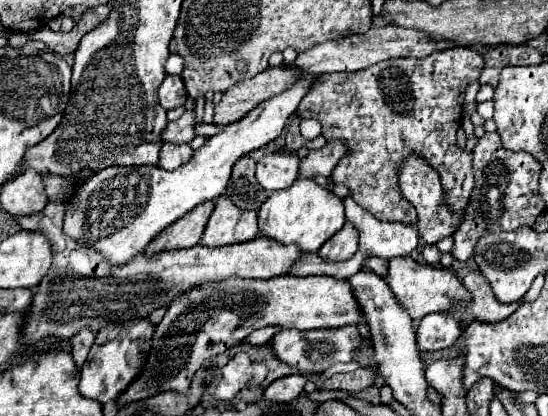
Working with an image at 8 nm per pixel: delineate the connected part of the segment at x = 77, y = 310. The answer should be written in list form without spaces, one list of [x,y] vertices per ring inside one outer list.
[[[52,201],[36,215],[16,217],[16,221],[20,223],[22,229],[46,235],[50,245],[52,245],[52,267],[44,275],[44,279],[40,281],[38,291],[34,293],[34,301],[30,305],[28,317],[26,317],[24,335],[28,337],[28,341],[38,341],[42,337],[70,339],[80,329],[90,329],[92,333],[98,333],[104,327],[118,325],[118,323],[124,323],[128,319],[136,319],[136,313],[140,311],[138,305],[144,305],[144,317],[148,317],[154,309],[168,307],[176,297],[180,297],[182,293],[188,293],[194,287],[200,287],[202,283],[224,281],[228,277],[244,277],[244,279],[280,277],[280,275],[286,275],[290,265],[300,257],[300,251],[296,245],[280,245],[278,241],[272,241],[272,239],[260,235],[256,239],[226,245],[226,247],[204,247],[198,243],[194,247],[160,253],[156,257],[146,257],[144,253],[140,253],[140,257],[132,259],[126,265],[110,265],[96,251],[86,249],[86,247],[78,245],[74,239],[66,237],[62,233],[62,219],[64,219],[64,203],[52,203]]]

